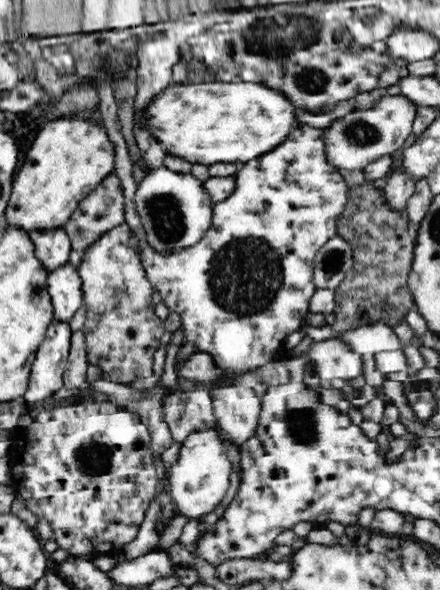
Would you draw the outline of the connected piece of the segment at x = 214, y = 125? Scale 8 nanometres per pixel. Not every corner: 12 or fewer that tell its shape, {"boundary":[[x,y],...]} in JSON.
{"boundary":[[248,81],[169,87],[147,111],[169,153],[238,166],[297,121]]}

